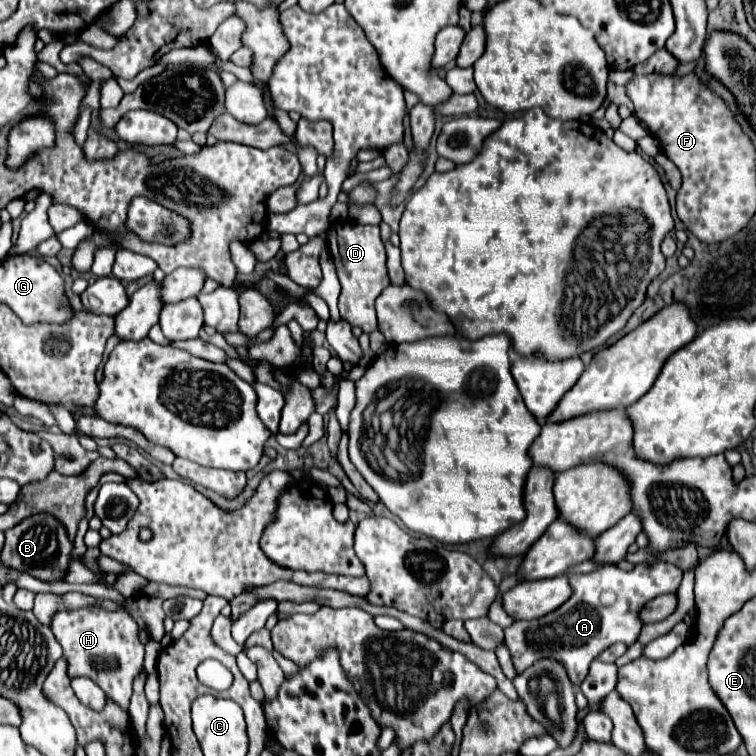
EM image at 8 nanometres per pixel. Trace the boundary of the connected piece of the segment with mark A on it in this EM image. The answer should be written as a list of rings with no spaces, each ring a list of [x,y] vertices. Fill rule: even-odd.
[[[638,563],[632,571],[622,571],[616,565],[606,565],[588,575],[570,575],[572,597],[564,605],[540,619],[514,621],[508,629],[504,629],[506,647],[512,653],[518,673],[522,673],[538,659],[554,657],[566,663],[570,681],[580,687],[582,679],[588,675],[590,663],[606,647],[614,643],[636,643],[644,625],[640,619],[640,609],[650,599],[676,591],[680,579],[682,571],[672,563]]]

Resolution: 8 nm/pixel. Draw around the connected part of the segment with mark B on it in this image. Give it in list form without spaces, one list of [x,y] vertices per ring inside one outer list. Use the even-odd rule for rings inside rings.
[[[34,515],[30,519],[24,519],[18,527],[12,527],[10,531],[6,531],[6,543],[2,549],[2,565],[24,571],[40,581],[48,581],[48,583],[62,581],[72,559],[70,557],[72,543],[62,523],[56,523],[56,521],[58,519],[54,519],[52,515]]]

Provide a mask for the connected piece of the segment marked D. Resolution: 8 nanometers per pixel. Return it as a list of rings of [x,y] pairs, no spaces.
[[[334,223],[328,229],[328,249],[336,265],[336,273],[342,285],[338,307],[344,321],[360,327],[364,333],[376,331],[376,297],[390,285],[386,273],[386,249],[380,241],[380,229],[376,225],[358,223]]]

